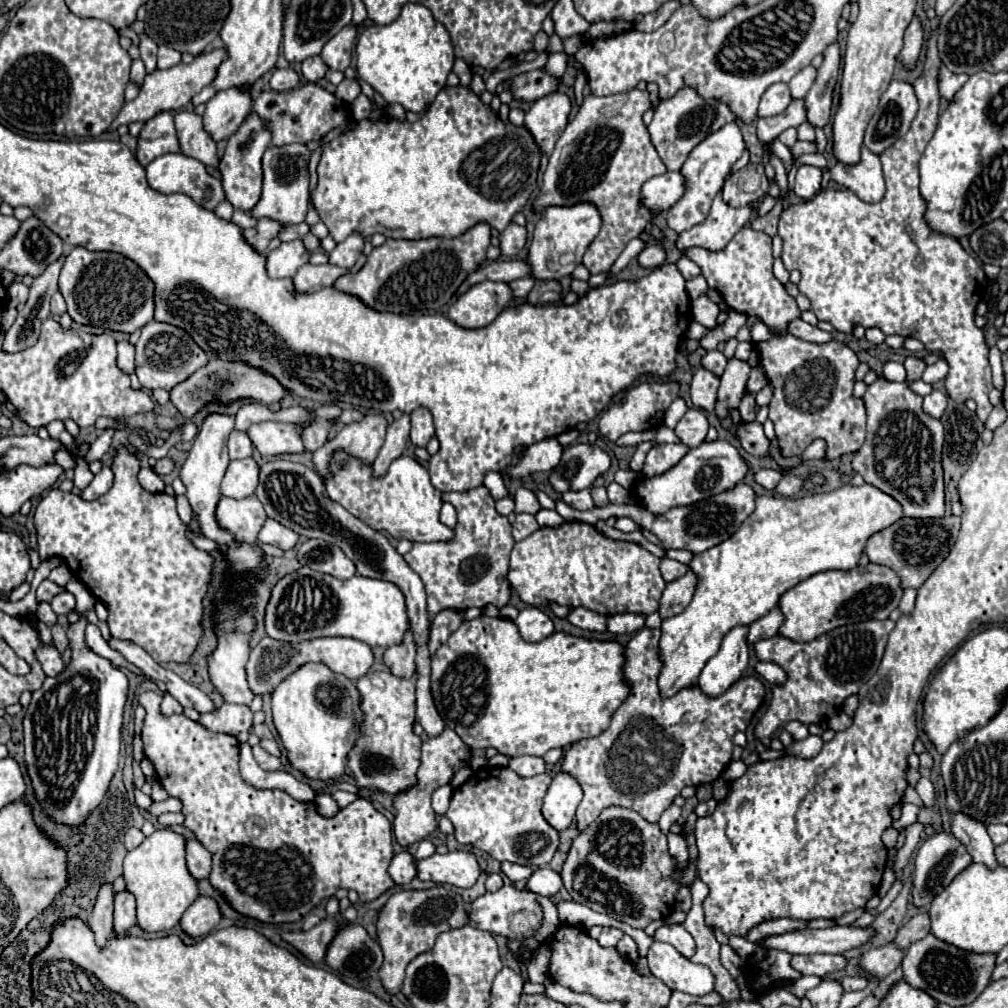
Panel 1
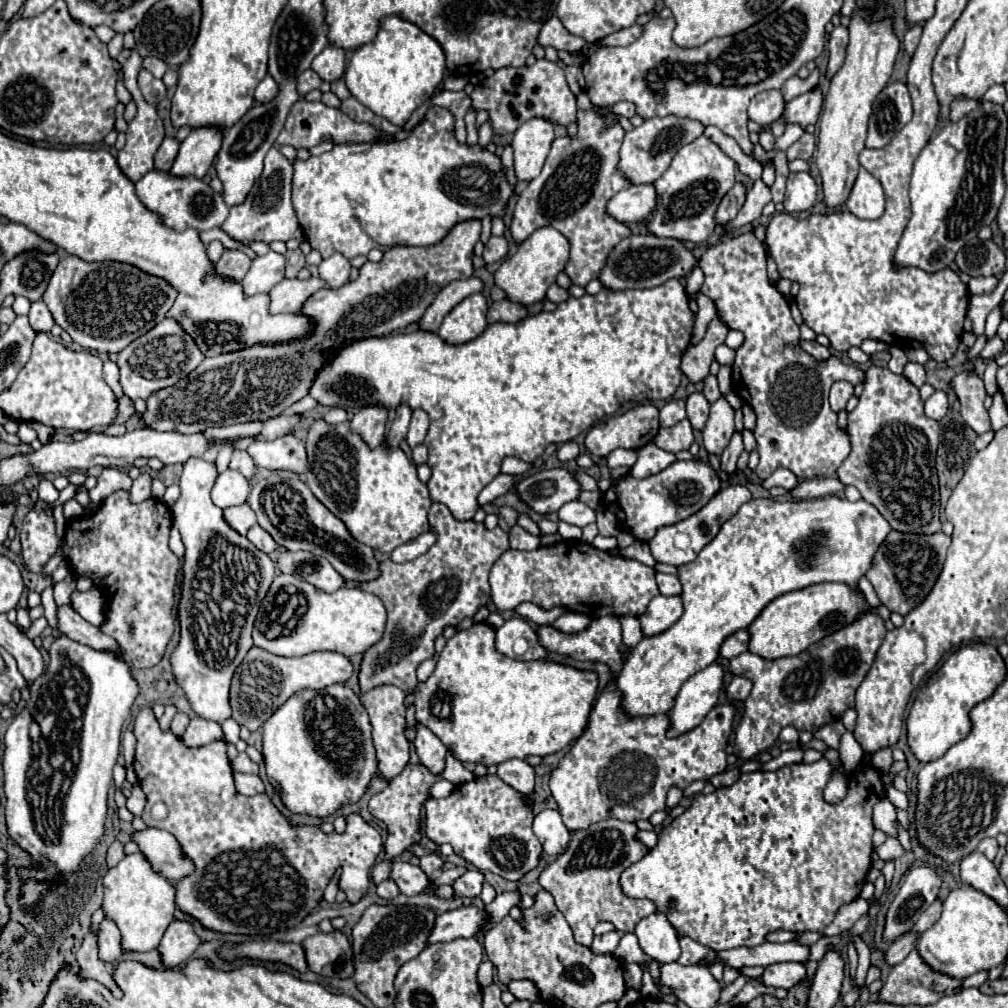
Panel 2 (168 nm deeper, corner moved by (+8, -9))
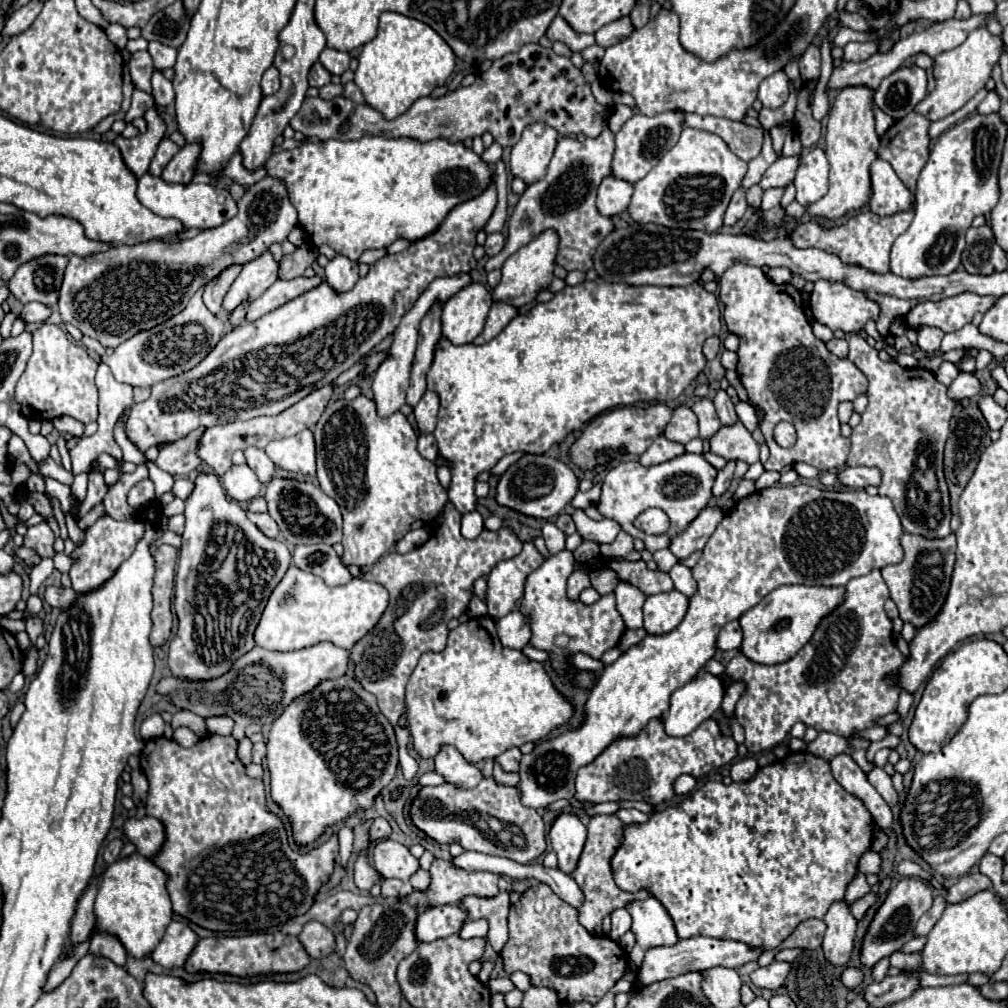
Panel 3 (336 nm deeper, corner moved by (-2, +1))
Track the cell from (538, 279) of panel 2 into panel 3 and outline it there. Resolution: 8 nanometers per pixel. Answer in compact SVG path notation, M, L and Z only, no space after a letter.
M543 230L537 238L533 238L529 244L519 248L513 256L507 258L503 264L503 278L497 288L493 288L493 300L503 300L507 304L513 304L517 308L533 302L541 290L547 290L551 280L555 278L555 254L559 252L559 234L555 230Z

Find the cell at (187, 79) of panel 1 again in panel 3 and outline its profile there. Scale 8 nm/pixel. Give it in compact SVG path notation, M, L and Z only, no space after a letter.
M135 90L133 92L133 100L131 100L131 108L129 108L129 112L125 114L125 122L131 122L133 118L141 118L143 116L143 112L151 106L151 96L149 94L145 94L145 92L141 92L141 90Z

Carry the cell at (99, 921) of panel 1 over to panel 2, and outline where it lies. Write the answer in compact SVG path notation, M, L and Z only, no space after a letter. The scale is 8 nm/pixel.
M89 932L85 936L83 946L77 952L77 964L79 964L79 978L93 978L101 982L103 986L107 986L113 992L113 996L117 998L123 996L123 992L113 980L113 966L105 964L97 956L97 934L95 932Z

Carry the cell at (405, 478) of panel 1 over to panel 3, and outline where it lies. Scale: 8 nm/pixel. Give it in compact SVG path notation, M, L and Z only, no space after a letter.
M357 396L355 400L335 400L327 406L315 426L317 444L317 480L321 490L331 496L343 512L343 562L367 568L387 554L411 528L433 524L447 502L447 490L437 480L437 466L425 460L417 452L417 436L407 418L395 412L387 418L379 418L375 402Z

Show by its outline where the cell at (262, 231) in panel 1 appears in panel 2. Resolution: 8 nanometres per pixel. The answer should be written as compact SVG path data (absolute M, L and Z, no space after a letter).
M225 250L221 260L215 264L215 274L239 282L249 270L249 264L251 264L251 258L247 254L239 250Z

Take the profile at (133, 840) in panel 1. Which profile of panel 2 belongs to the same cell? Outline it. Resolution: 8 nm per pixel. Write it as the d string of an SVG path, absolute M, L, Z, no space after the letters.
M115 840L115 842L109 846L109 850L107 850L107 866L109 866L109 868L113 868L113 866L117 866L123 858L125 858L123 844Z

